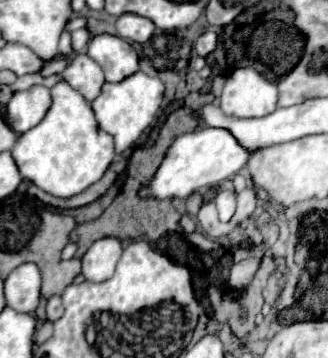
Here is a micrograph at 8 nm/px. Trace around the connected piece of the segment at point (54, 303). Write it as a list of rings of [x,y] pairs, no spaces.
[[[52,296],[52,298],[48,300],[46,314],[48,314],[48,320],[50,320],[50,322],[58,320],[58,318],[64,314],[64,306],[62,306],[62,298],[60,298],[60,296]]]

